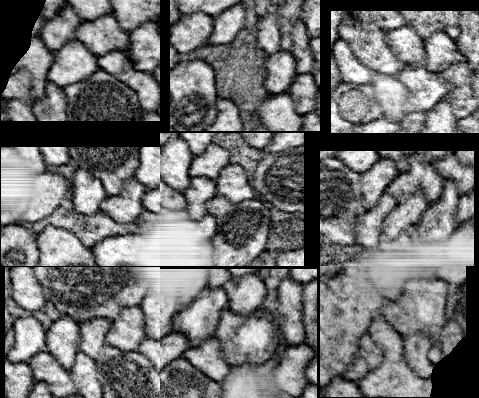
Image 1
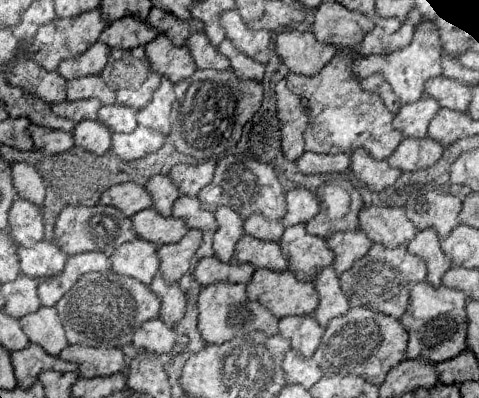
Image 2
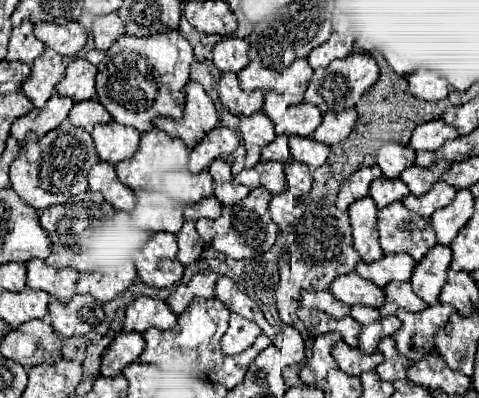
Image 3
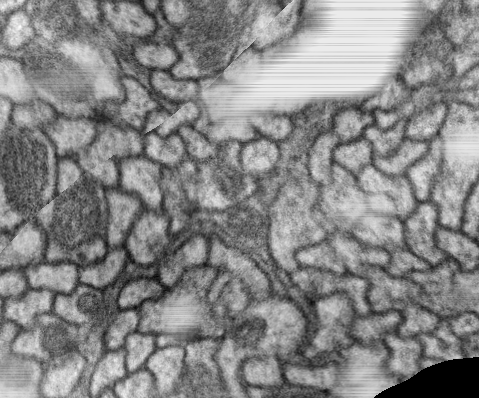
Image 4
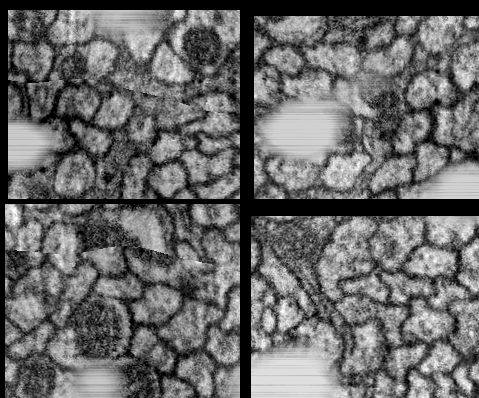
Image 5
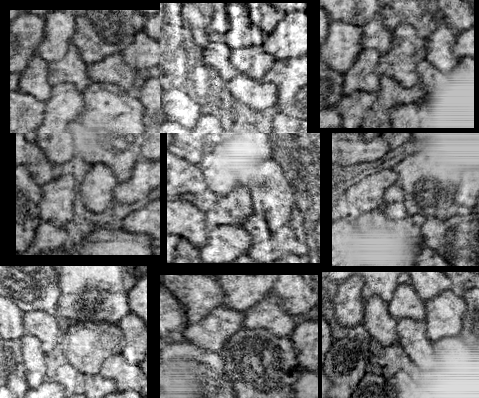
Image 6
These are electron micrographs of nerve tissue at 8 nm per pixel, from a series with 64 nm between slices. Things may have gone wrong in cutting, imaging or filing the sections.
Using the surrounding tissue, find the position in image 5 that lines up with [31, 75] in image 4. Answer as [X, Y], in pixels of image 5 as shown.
[85, 245]

